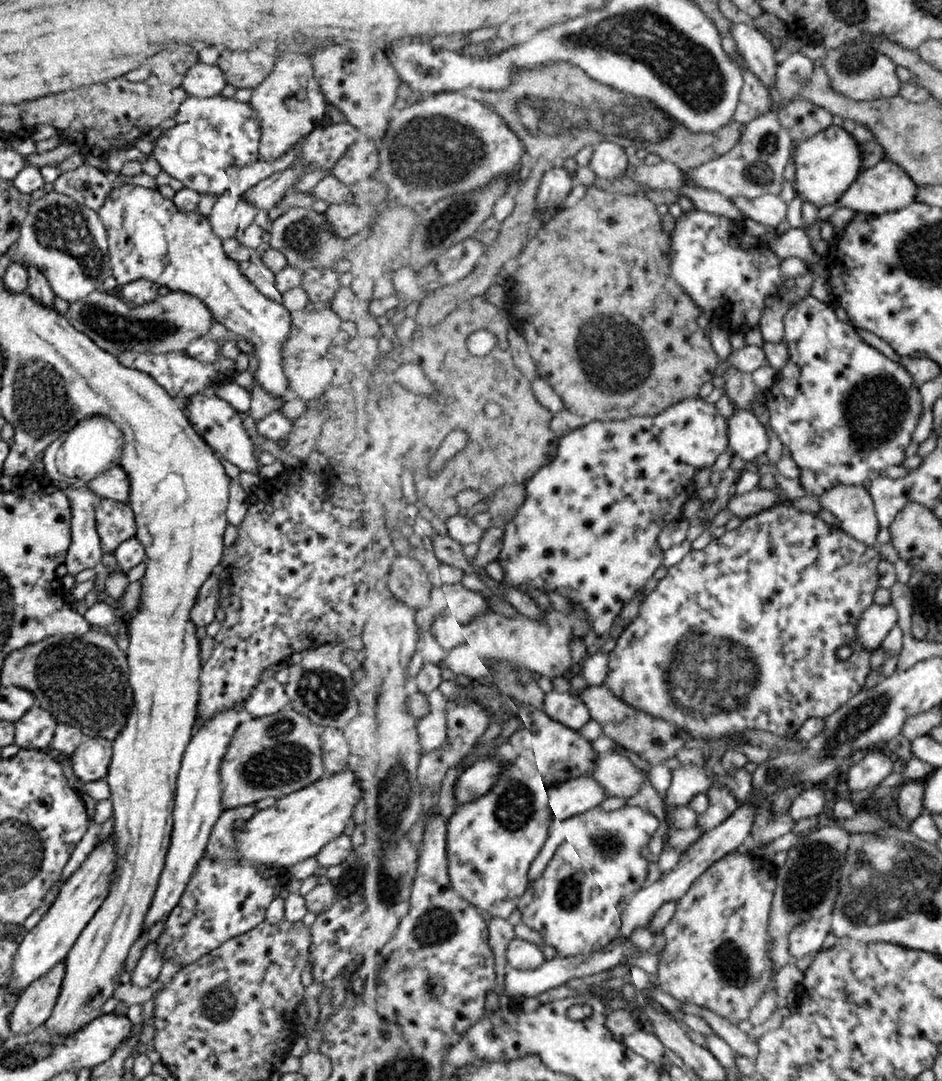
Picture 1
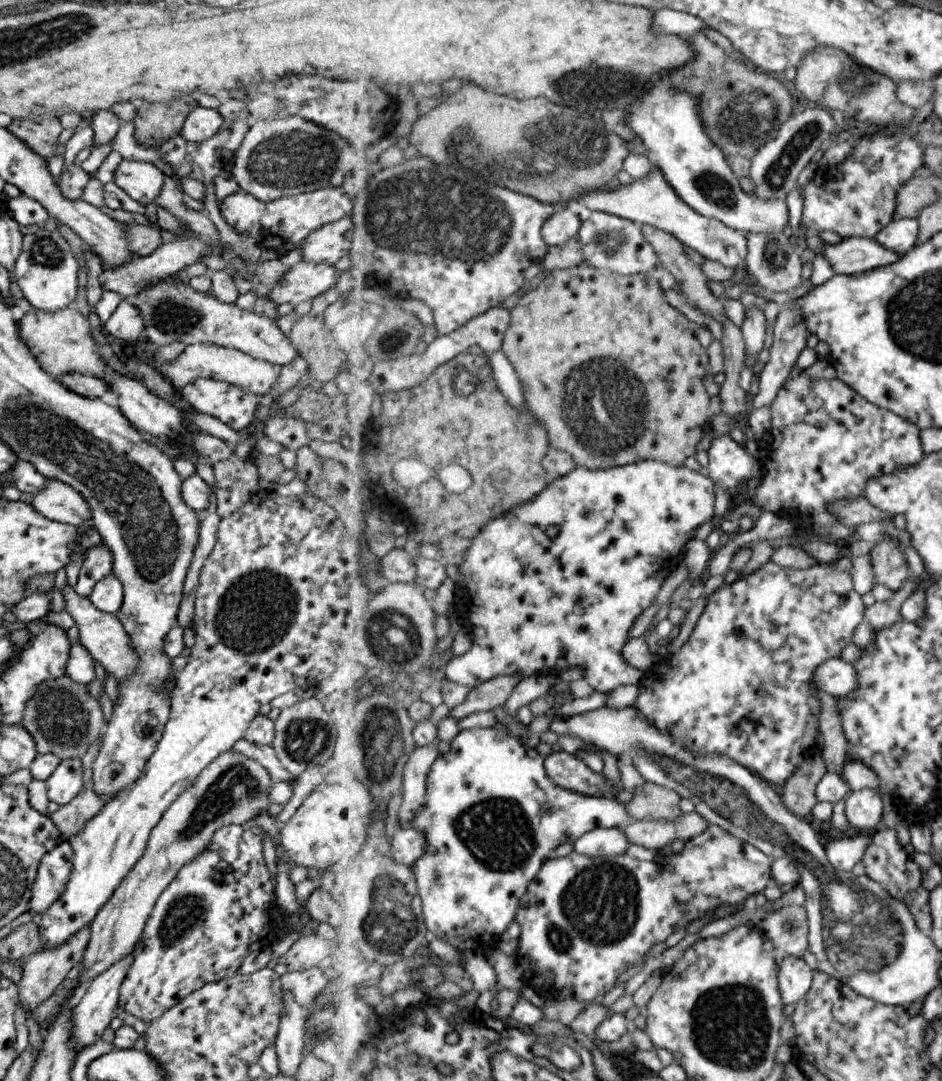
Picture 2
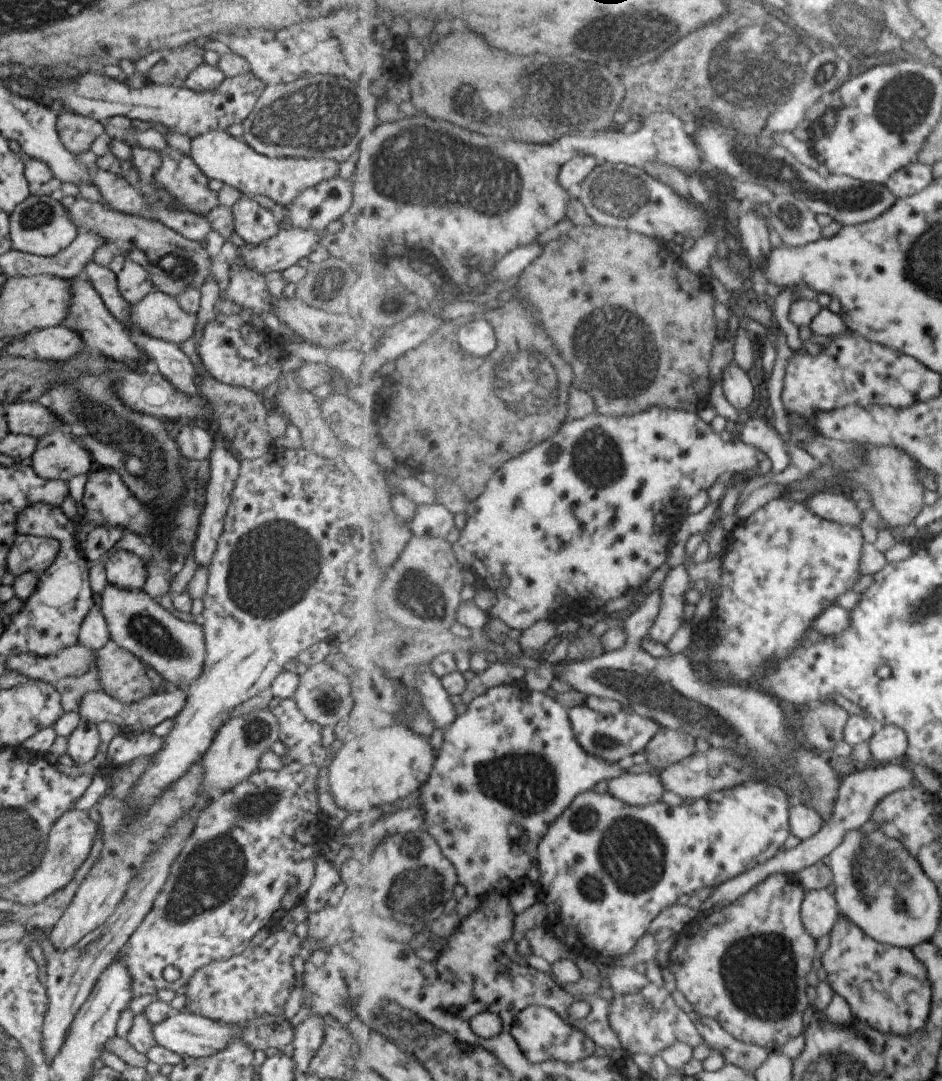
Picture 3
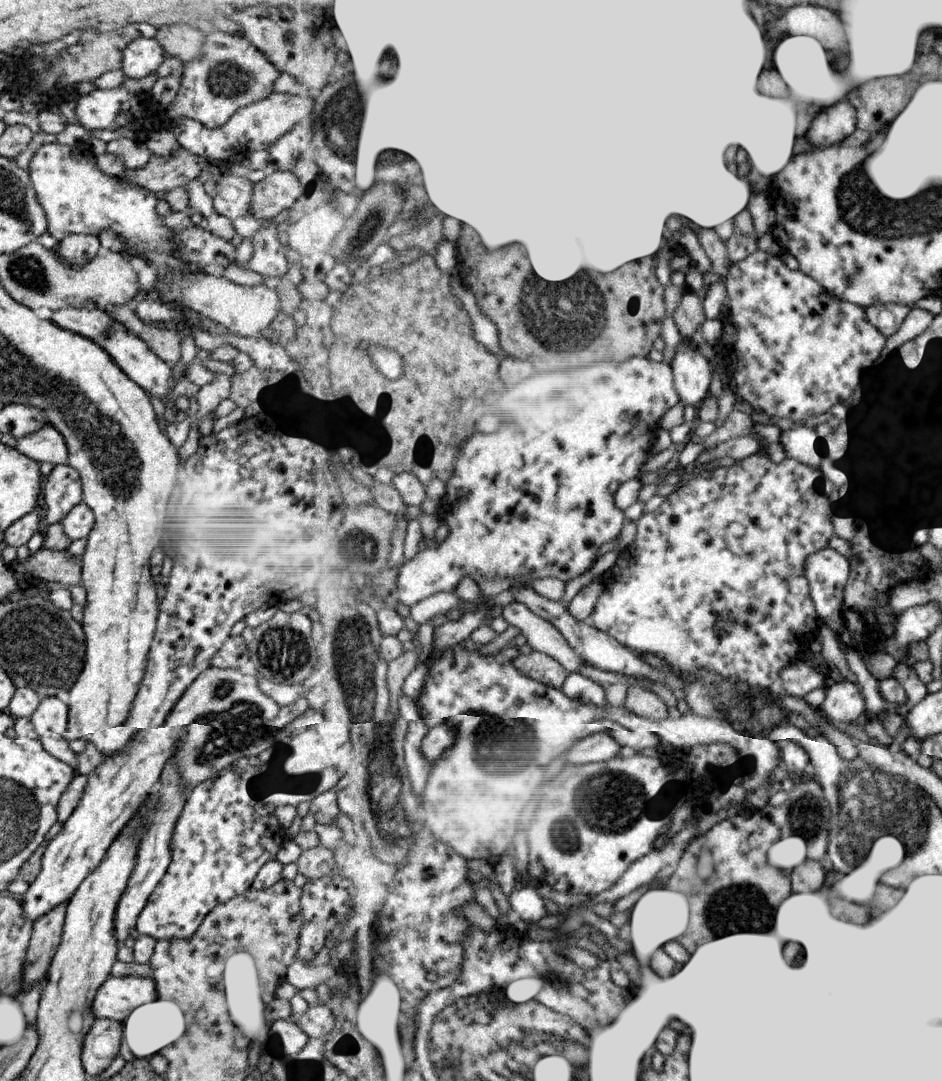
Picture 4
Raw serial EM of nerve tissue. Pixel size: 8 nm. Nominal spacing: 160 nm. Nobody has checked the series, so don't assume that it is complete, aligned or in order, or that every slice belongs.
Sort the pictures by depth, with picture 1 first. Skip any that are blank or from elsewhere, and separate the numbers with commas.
1, 4, 2, 3

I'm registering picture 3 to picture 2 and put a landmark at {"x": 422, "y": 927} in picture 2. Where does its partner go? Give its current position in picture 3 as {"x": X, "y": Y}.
{"x": 443, "y": 881}

